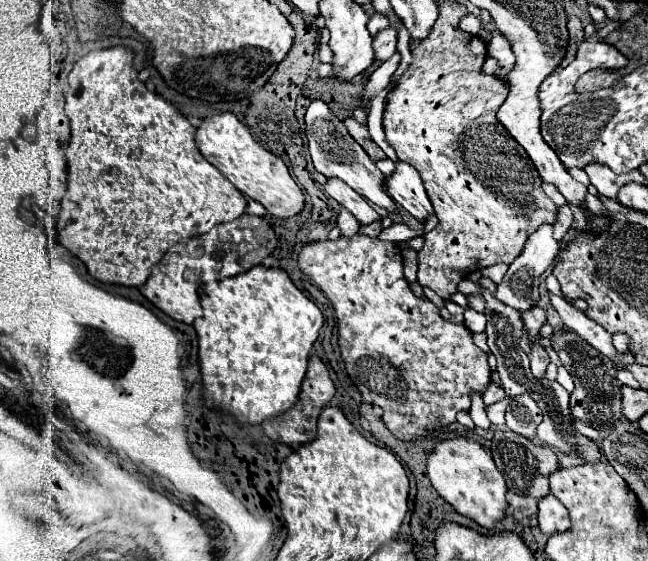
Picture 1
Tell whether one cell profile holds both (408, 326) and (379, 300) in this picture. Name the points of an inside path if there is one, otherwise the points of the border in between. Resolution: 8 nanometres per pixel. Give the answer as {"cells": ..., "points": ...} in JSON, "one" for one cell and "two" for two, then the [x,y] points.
{"cells":"one","points":[[393,311]]}

